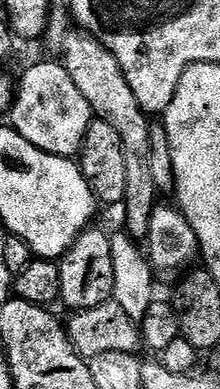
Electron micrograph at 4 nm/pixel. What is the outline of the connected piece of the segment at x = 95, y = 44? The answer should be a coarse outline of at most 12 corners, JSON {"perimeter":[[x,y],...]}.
{"perimeter":[[76,29],[62,62],[126,153],[126,231],[147,236],[153,124],[122,65]]}

